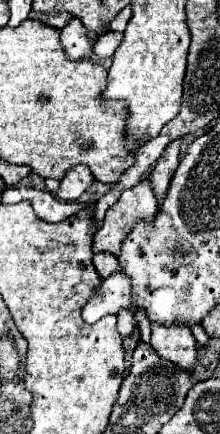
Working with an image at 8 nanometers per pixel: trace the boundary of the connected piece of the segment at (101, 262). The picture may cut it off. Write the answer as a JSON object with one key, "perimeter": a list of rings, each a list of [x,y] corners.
{"perimeter":[[[96,253],[94,255],[94,267],[100,273],[100,277],[106,277],[106,275],[110,275],[114,271],[120,271],[118,261],[116,261],[116,257],[112,253]]]}

